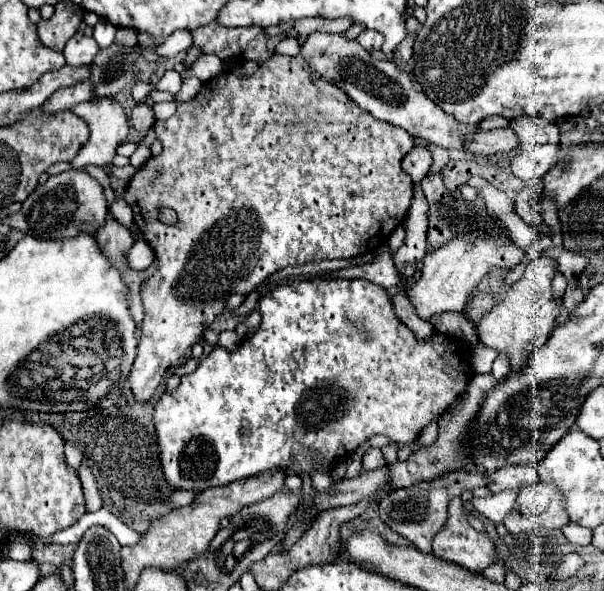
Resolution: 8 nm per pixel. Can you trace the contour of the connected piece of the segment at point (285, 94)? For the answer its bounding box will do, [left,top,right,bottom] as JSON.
[124,53,416,401]

